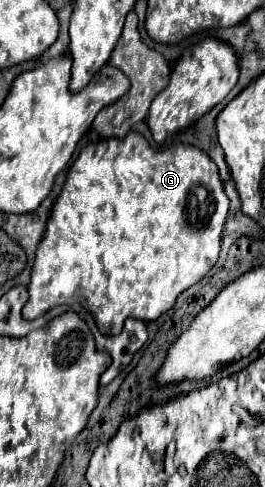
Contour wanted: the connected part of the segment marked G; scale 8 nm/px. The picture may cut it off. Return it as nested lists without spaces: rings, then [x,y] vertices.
[[[129,132],[125,138],[109,138],[109,140],[101,140],[97,144],[87,144],[81,148],[79,156],[75,158],[75,162],[69,166],[67,178],[65,178],[65,186],[63,192],[59,194],[53,212],[49,216],[47,222],[47,230],[43,234],[43,240],[37,248],[37,258],[33,264],[33,272],[31,272],[31,282],[29,282],[29,300],[23,308],[23,318],[25,320],[35,320],[39,316],[43,316],[47,310],[61,306],[61,304],[81,304],[85,310],[89,310],[101,330],[101,334],[119,334],[123,328],[125,318],[137,318],[143,322],[153,322],[157,320],[163,312],[167,312],[175,298],[187,290],[189,286],[193,286],[197,280],[201,280],[217,262],[219,256],[219,246],[221,246],[221,232],[225,226],[225,218],[227,218],[227,210],[229,210],[229,198],[225,198],[225,188],[223,182],[219,178],[219,170],[215,166],[215,162],[199,148],[195,146],[185,146],[185,144],[177,144],[165,150],[155,150],[151,148],[151,144],[137,132]]]

